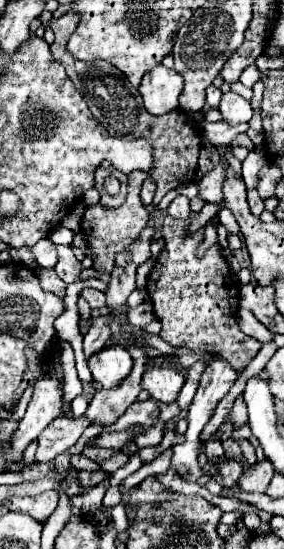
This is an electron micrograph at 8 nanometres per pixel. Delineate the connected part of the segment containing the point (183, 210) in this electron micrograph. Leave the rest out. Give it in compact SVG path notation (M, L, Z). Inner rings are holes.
M177 195L177 197L171 201L171 205L169 205L167 213L169 213L171 217L175 217L175 219L187 219L187 217L191 215L189 199L187 199L187 197L183 197L183 195Z

